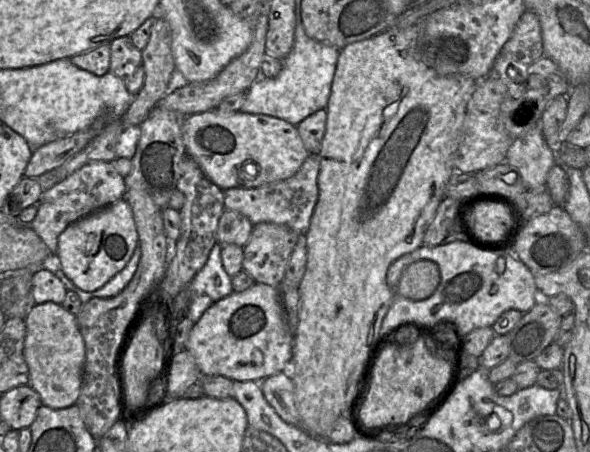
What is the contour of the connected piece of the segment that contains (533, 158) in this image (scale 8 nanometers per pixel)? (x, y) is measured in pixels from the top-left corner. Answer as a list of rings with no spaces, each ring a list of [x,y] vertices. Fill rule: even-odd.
[[[539,125],[513,140],[507,151],[505,161],[502,163],[516,167],[529,190],[544,190],[547,188],[547,174],[556,164],[556,154],[555,150],[547,144]]]

